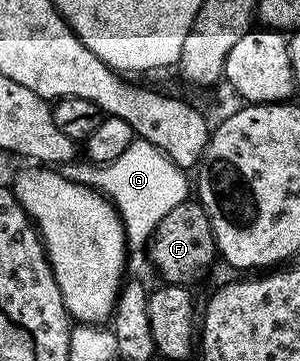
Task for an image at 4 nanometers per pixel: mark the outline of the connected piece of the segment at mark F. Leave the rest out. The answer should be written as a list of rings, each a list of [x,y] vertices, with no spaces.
[[[196,199],[183,201],[178,203],[178,207],[173,207],[166,215],[166,219],[162,219],[162,223],[156,225],[156,230],[150,234],[150,241],[156,273],[165,285],[195,286],[195,281],[218,261],[210,219]]]

